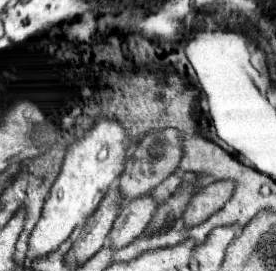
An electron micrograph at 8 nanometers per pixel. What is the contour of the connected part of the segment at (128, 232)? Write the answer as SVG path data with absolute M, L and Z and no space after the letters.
M149 193L123 203L121 213L117 215L107 239L115 247L123 247L123 245L131 243L135 237L139 237L145 231L155 209L157 209L157 201Z

